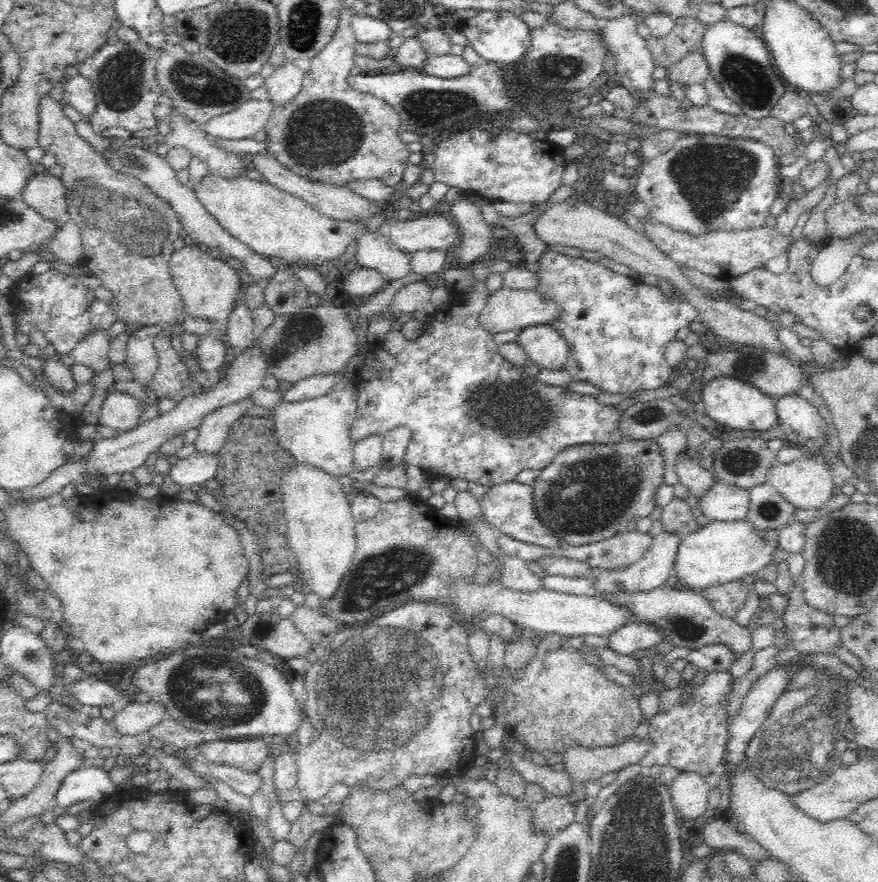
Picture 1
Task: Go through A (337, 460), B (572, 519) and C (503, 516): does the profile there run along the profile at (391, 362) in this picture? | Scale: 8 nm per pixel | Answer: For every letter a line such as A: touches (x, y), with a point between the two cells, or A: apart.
A: touches (353, 420)
B: touches (571, 446)
C: touches (500, 483)

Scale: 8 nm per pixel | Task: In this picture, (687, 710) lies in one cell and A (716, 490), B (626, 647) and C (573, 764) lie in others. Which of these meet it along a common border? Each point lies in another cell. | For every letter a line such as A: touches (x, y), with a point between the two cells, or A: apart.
A: apart
B: apart
C: touches (651, 746)

